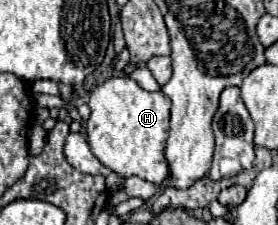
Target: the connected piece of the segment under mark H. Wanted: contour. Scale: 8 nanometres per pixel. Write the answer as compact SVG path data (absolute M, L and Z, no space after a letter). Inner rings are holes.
M112 77L92 89L88 105L92 111L90 119L86 121L88 145L102 165L122 177L136 175L154 185L160 185L170 177L164 157L170 105L162 91L150 93L130 77Z

